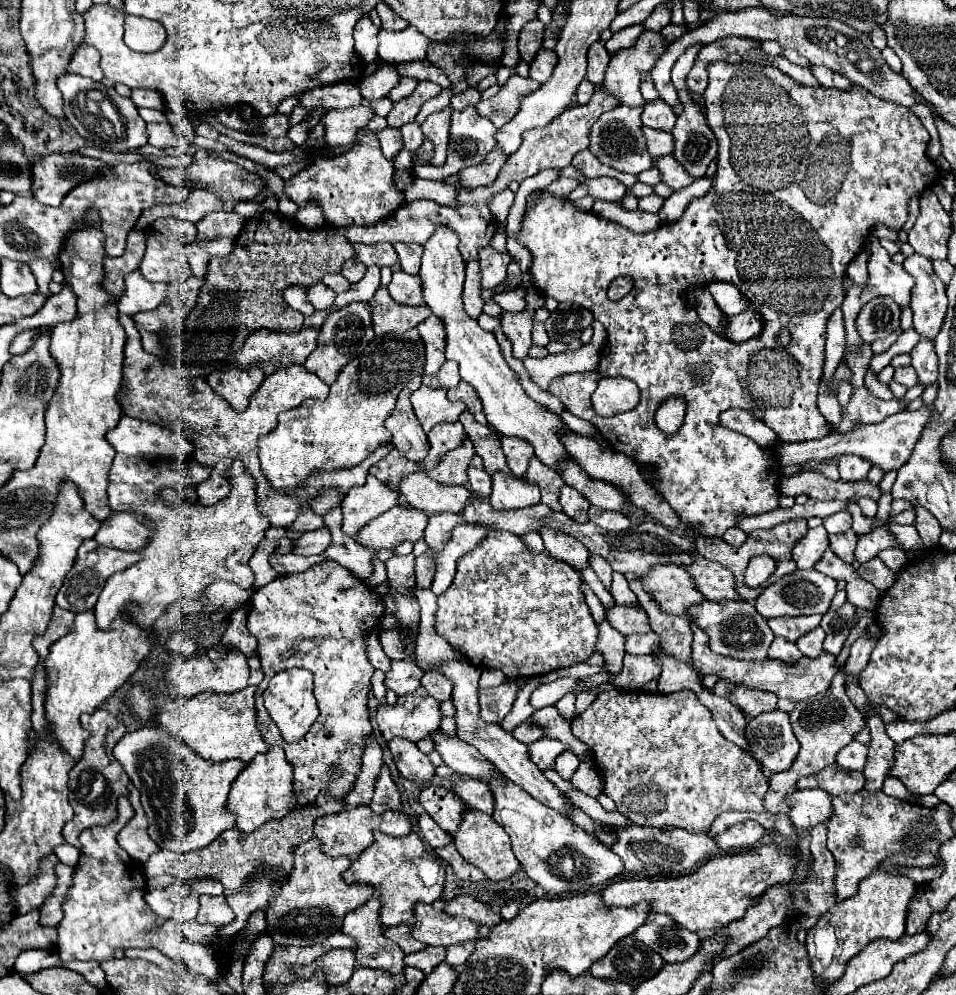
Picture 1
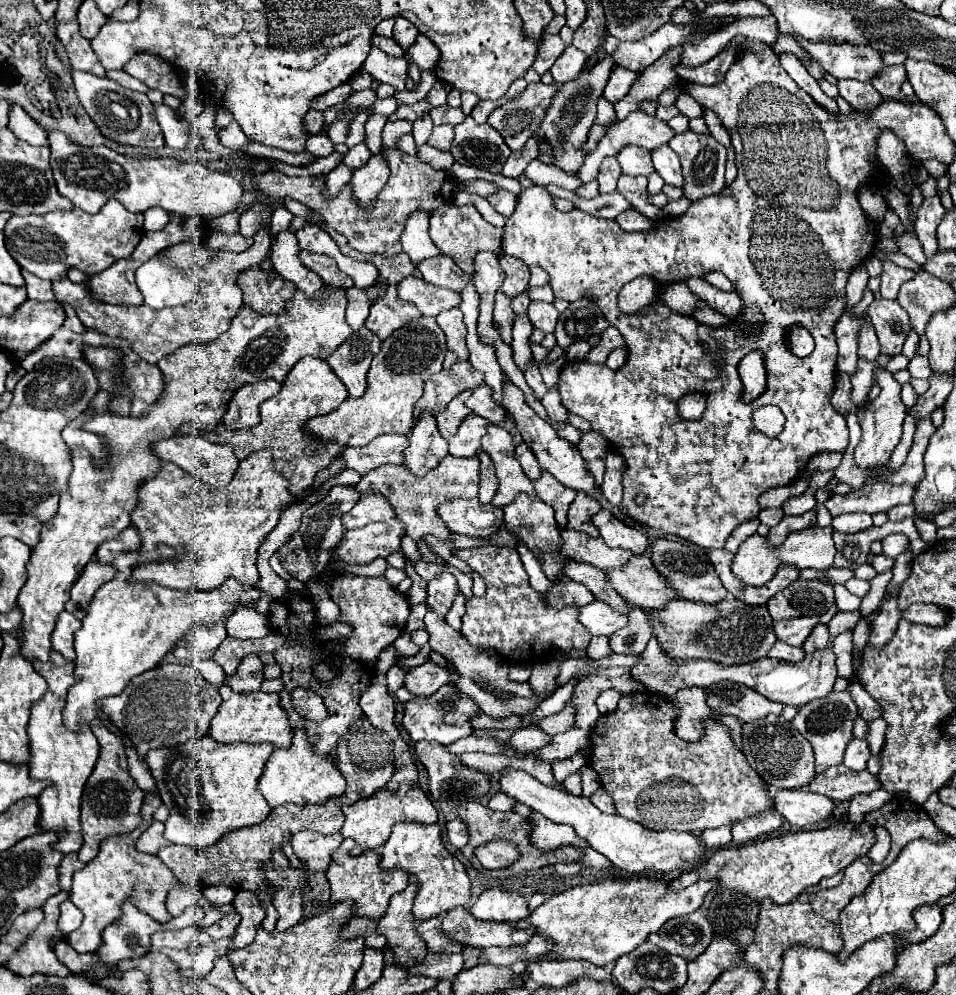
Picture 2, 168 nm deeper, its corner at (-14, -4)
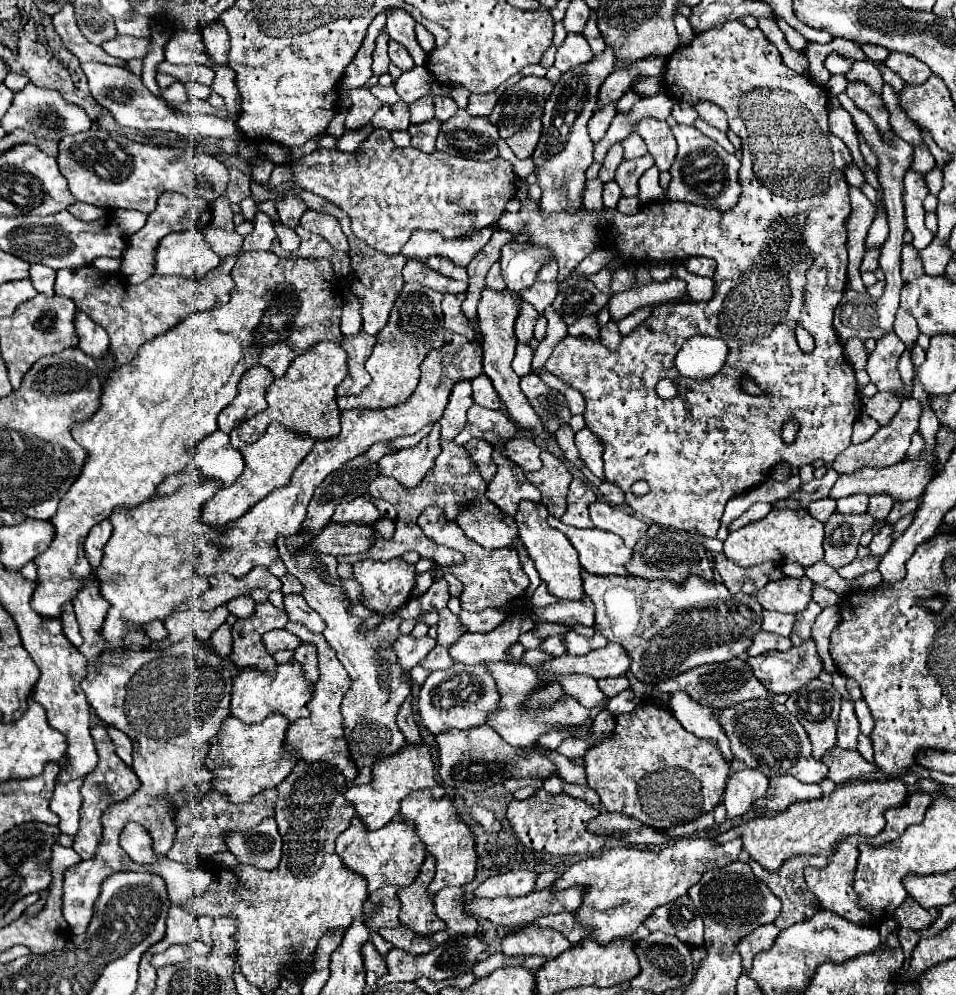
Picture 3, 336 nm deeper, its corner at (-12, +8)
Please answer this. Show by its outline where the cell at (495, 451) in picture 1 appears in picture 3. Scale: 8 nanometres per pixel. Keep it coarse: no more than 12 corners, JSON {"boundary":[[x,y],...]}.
{"boundary":[[494,446],[498,472],[486,498],[508,516],[522,500],[540,502],[538,488]]}

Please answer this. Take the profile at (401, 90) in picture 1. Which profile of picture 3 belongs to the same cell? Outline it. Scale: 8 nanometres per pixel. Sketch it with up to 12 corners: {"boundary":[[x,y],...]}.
{"boundary":[[390,10],[390,38],[410,52],[416,66],[426,54],[414,36],[414,18],[406,10]]}

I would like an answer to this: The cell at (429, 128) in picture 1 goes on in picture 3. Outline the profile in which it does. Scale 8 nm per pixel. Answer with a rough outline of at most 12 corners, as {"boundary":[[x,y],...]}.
{"boundary":[[440,120],[410,124],[410,146],[434,152]]}

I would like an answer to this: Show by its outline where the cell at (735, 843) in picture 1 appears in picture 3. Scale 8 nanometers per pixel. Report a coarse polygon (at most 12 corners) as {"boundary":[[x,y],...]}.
{"boundary":[[756,768],[736,770],[726,784],[728,818],[748,812],[768,790]]}

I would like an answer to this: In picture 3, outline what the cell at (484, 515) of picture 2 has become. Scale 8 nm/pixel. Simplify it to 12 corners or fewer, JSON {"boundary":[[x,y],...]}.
{"boundary":[[480,500],[456,522],[486,550],[516,548],[518,526]]}

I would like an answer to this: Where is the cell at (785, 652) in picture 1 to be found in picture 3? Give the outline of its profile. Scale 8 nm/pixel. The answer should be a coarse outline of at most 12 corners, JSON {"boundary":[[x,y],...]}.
{"boundary":[[758,632],[746,656],[760,656],[770,650],[790,650],[784,636]]}

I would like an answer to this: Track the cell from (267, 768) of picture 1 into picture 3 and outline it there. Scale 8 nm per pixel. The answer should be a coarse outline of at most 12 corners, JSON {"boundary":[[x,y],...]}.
{"boundary":[[288,622],[318,648],[320,680],[310,716],[290,724],[286,742],[306,762],[358,776],[346,742],[342,698],[350,676],[322,634]]}

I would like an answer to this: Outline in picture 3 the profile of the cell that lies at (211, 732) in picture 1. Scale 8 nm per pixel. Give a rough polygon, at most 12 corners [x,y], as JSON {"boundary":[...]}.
{"boundary":[[296,660],[276,674],[234,676],[230,710],[244,724],[270,712],[310,714],[314,684]]}

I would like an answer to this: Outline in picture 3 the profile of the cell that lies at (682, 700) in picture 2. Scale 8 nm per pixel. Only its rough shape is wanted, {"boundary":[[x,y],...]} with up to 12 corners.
{"boundary":[[684,692],[670,700],[674,718],[694,736],[716,742],[726,764],[734,762],[730,740],[716,710]]}

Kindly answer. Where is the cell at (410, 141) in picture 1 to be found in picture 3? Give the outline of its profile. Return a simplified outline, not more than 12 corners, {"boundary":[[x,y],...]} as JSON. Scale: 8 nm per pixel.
{"boundary":[[434,94],[410,104],[410,122],[434,118]]}

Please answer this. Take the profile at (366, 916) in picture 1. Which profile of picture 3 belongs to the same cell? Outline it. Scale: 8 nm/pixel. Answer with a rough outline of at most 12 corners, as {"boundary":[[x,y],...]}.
{"boundary":[[426,856],[418,880],[398,890],[400,922],[418,934],[446,930],[430,902],[436,858]]}

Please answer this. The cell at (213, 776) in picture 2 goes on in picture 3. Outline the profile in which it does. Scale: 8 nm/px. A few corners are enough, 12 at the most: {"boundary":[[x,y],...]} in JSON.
{"boundary":[[282,714],[228,716],[208,752],[214,790],[248,802],[298,760]]}

